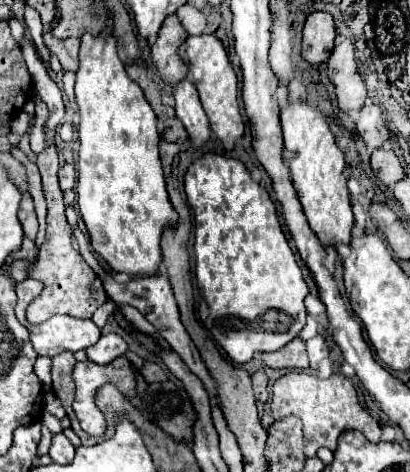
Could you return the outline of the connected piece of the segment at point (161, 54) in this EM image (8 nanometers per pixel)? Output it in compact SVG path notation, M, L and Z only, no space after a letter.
M168 16L158 32L158 40L152 46L152 60L164 82L176 84L188 74L188 66L180 60L178 48L188 38L178 16Z

